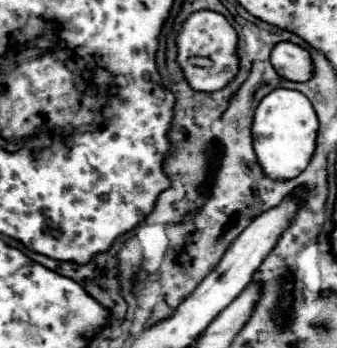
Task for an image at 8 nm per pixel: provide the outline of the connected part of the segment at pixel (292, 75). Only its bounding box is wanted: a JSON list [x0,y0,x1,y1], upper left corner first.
[271,43,313,81]

